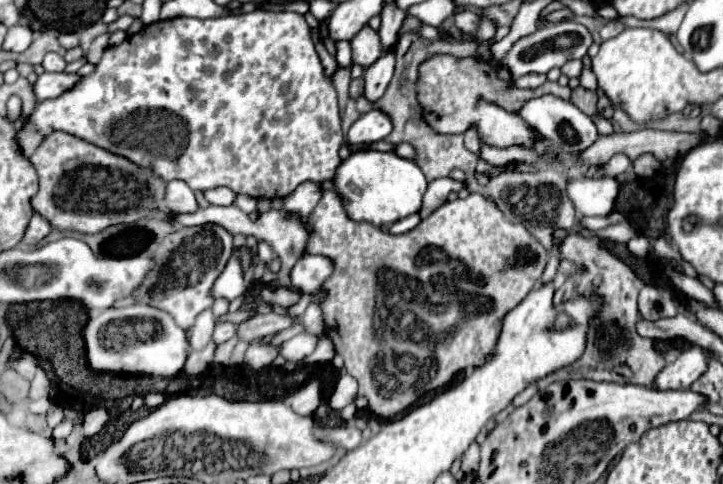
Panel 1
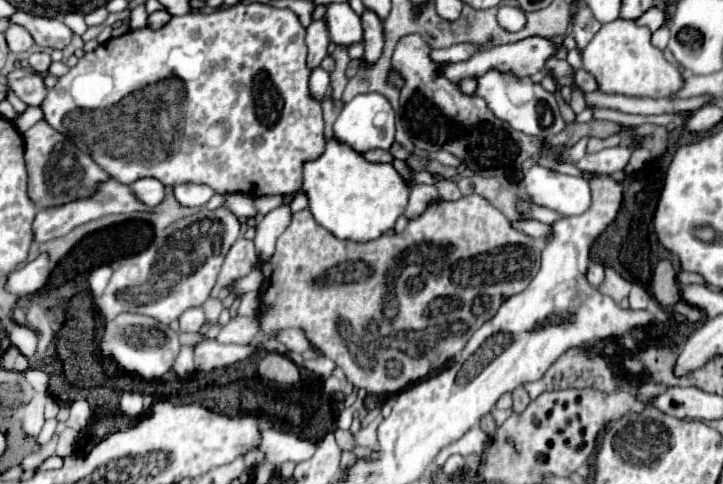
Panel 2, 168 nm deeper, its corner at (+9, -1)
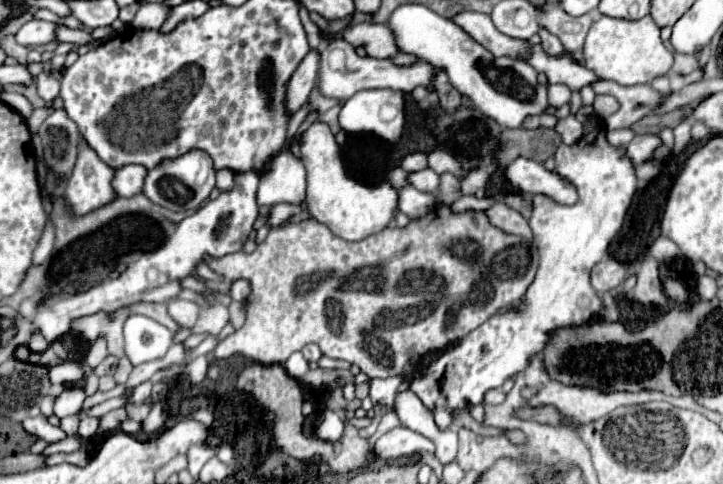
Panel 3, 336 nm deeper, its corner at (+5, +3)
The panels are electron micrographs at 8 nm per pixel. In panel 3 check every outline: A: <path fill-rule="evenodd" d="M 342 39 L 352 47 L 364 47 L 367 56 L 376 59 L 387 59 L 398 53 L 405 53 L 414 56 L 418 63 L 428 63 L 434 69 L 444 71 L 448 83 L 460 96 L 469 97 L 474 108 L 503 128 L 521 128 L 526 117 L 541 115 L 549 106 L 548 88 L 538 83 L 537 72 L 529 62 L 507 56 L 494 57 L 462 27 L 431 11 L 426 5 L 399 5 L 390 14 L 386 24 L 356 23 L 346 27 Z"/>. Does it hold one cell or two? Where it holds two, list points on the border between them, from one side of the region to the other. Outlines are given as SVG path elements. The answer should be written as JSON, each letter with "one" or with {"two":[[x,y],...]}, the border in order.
{"A":{"two":[[385,24],[393,36],[395,48],[398,52]]}}

